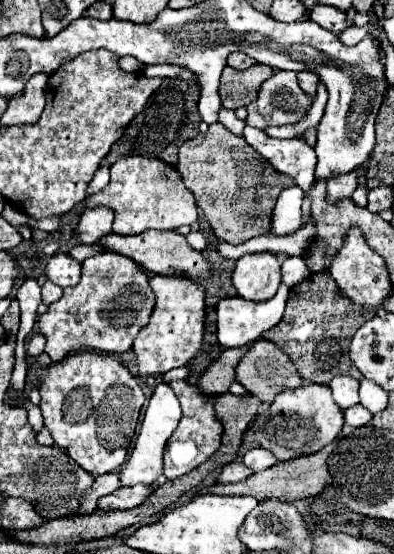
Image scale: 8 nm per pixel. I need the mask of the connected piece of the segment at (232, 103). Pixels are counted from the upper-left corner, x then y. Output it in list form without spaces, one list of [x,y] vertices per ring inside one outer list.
[[[254,64],[246,70],[234,70],[230,66],[222,72],[222,84],[220,84],[220,98],[224,108],[240,108],[248,106],[256,100],[260,84],[266,82],[274,70],[266,64]]]

